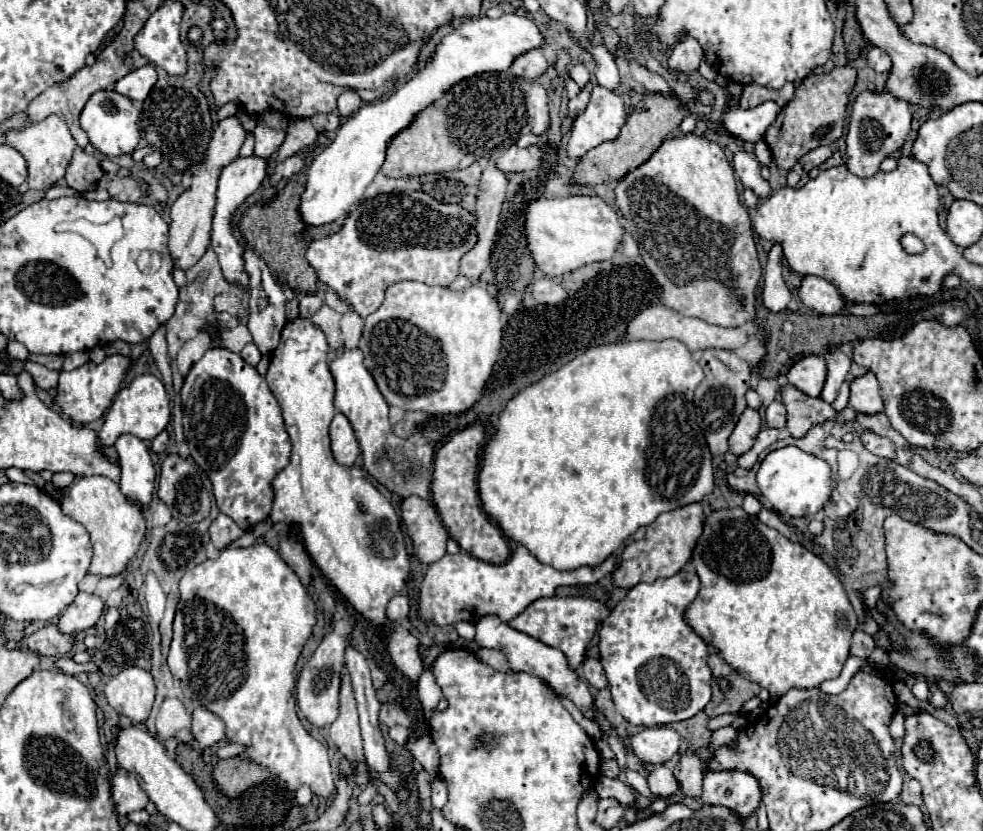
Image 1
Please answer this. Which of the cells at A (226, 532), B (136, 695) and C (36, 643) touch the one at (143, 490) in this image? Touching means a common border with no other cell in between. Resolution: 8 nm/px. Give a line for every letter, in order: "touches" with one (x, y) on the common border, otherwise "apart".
A: apart
B: apart
C: apart

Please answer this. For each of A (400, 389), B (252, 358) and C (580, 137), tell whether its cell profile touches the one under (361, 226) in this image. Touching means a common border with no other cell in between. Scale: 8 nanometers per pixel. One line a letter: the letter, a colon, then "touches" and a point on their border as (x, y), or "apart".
A: touches (399, 282)
B: apart
C: apart

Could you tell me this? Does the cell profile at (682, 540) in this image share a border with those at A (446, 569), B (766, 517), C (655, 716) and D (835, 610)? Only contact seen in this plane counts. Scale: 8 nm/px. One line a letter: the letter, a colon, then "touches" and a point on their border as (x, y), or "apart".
A: touches (619, 564)
B: apart
C: touches (656, 579)
D: touches (702, 529)

